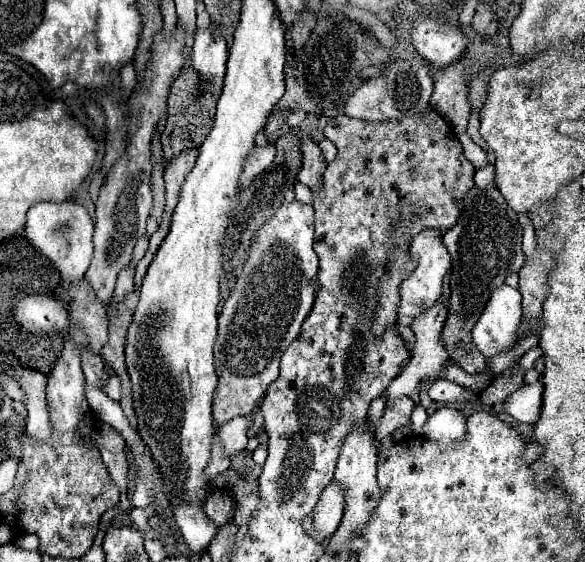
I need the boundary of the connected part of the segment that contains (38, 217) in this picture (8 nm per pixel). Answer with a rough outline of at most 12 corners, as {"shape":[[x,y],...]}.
{"shape":[[75,200],[27,212],[29,242],[65,282],[85,276],[93,220]]}

